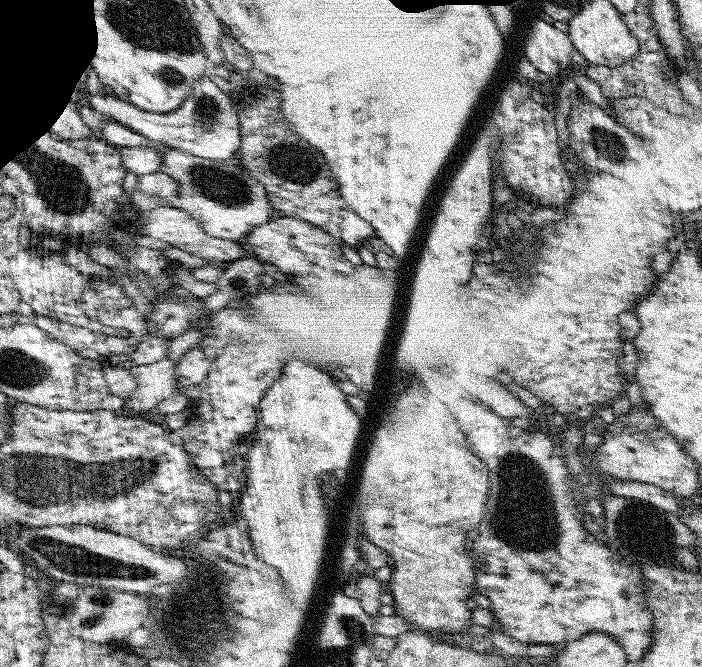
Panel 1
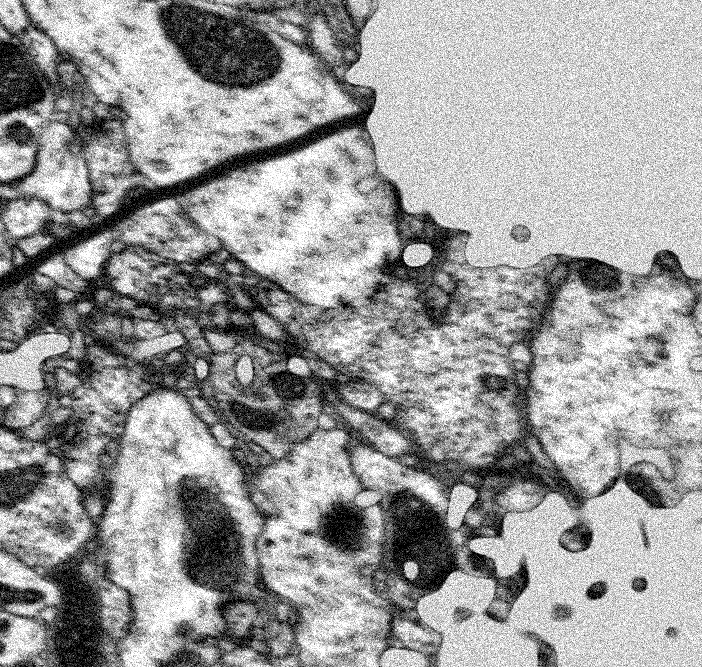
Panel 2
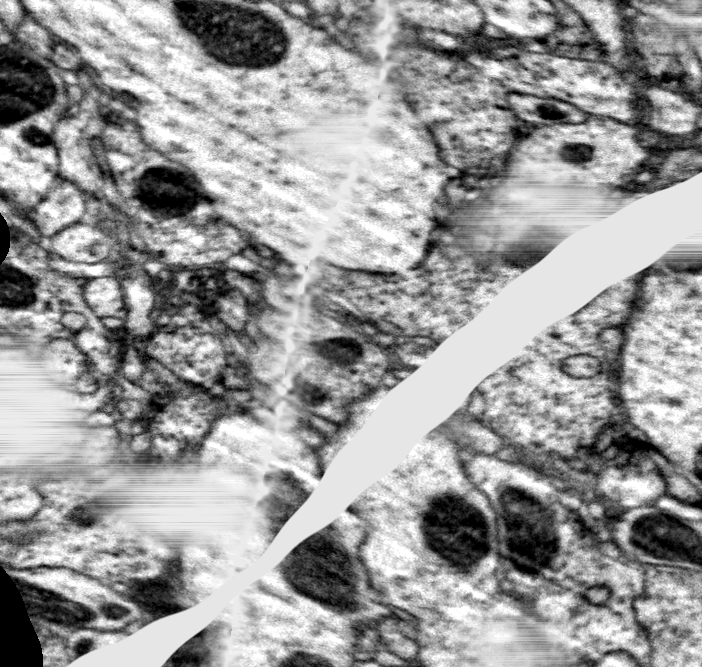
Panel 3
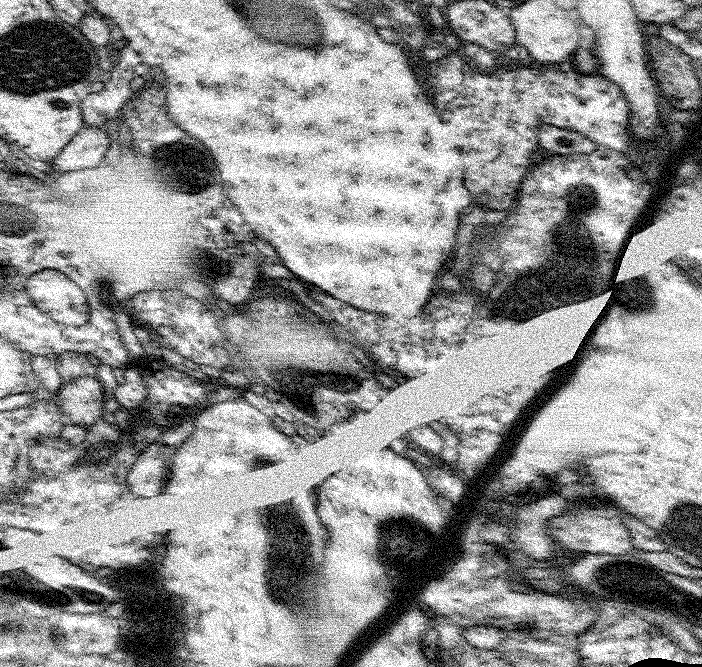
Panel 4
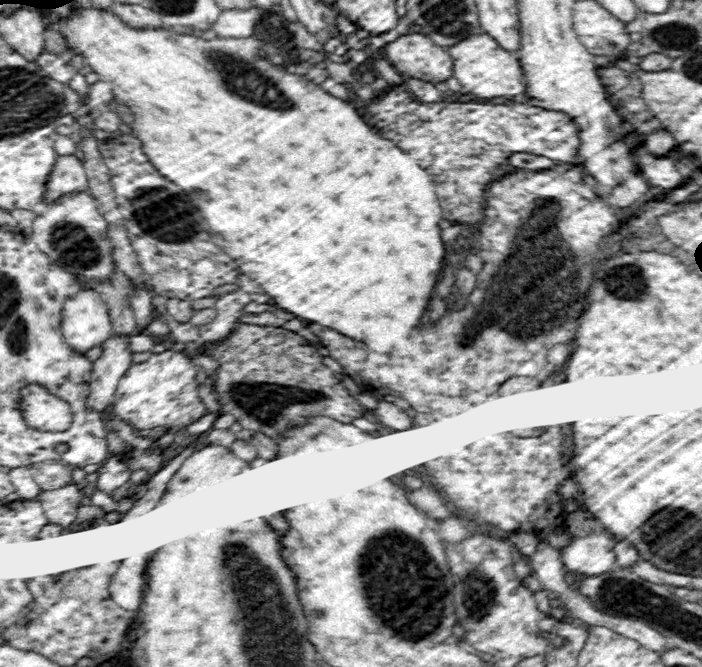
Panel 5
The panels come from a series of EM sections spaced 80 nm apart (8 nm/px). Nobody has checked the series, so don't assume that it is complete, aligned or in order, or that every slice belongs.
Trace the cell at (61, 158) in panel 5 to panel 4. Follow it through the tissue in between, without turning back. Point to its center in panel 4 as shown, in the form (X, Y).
(84, 153)

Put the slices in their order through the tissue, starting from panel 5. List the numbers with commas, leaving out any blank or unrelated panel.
5, 4, 3, 2, 1

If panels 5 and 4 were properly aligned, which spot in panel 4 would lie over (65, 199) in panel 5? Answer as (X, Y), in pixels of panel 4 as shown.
(90, 159)

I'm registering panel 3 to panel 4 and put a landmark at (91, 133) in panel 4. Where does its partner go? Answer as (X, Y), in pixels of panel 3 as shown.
(73, 170)

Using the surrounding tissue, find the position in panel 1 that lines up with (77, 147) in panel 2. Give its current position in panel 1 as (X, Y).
(227, 106)

